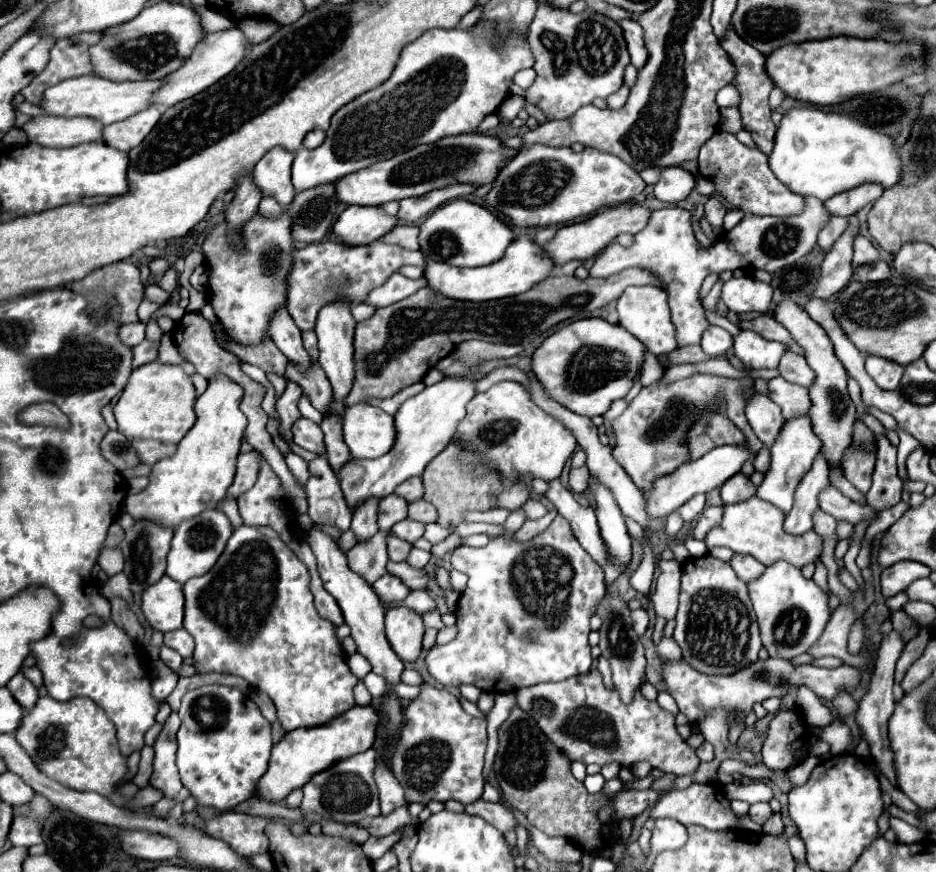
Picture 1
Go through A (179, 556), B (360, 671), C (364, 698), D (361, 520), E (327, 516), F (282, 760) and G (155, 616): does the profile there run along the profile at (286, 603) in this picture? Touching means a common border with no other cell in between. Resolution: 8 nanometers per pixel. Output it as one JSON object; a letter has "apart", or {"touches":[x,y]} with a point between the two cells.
{"A":{"touches":[216,560]},"B":{"touches":[351,669]},"C":{"touches":[353,693]},"D":"apart","E":"apart","F":{"touches":[324,722]},"G":{"touches":[184,605]}}

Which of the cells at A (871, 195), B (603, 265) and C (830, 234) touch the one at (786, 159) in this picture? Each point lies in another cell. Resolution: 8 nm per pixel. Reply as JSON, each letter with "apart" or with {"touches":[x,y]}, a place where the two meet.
{"A":{"touches":[855,187]},"B":{"touches":[815,196]},"C":"apart"}

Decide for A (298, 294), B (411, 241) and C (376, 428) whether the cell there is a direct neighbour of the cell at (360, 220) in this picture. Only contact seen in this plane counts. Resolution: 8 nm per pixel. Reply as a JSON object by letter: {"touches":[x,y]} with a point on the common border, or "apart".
{"A":{"touches":[360,244]},"B":{"touches":[388,232]},"C":"apart"}

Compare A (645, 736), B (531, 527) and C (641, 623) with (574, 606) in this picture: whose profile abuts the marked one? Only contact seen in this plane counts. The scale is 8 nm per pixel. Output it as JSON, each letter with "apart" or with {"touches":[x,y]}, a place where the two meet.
{"A":{"touches":[553,681]},"B":{"touches":[535,535]},"C":"apart"}

